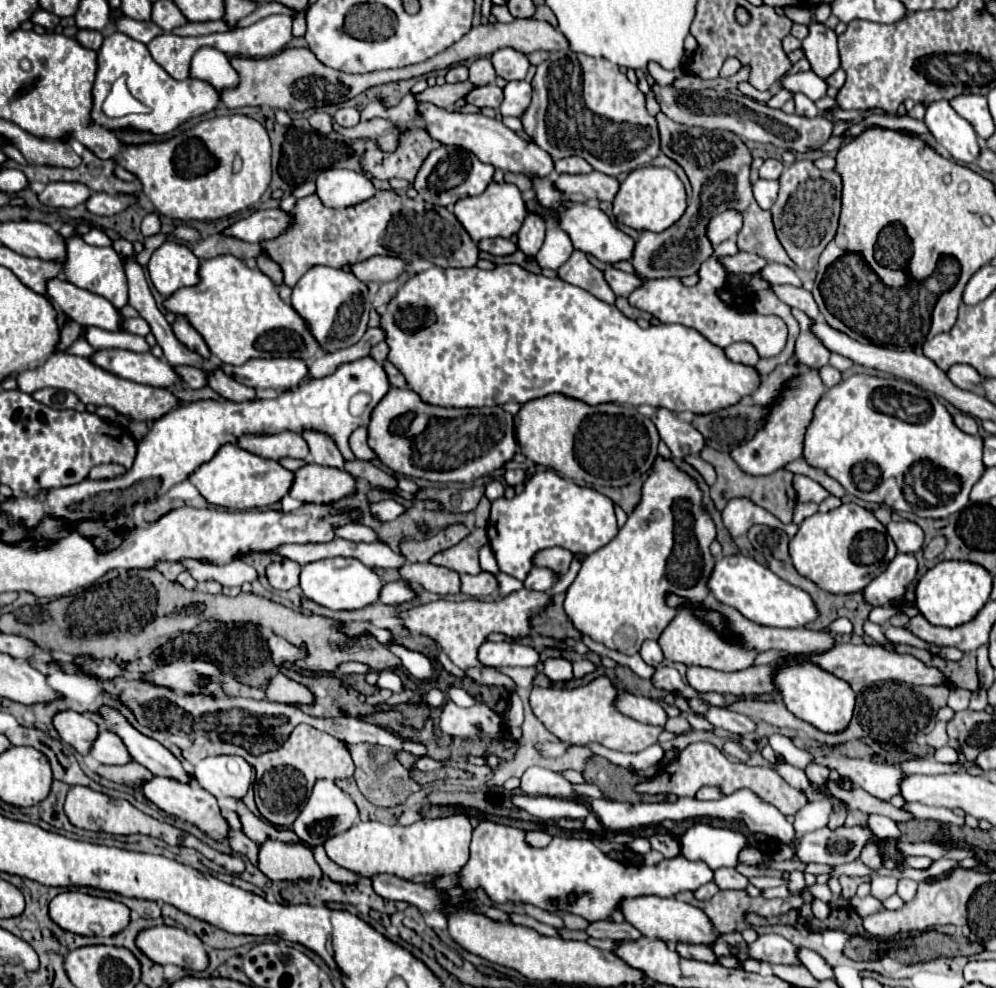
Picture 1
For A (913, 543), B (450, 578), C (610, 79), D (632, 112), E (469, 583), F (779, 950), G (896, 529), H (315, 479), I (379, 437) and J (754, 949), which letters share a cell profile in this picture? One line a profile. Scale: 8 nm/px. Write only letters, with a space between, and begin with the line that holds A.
A G
B
C D
E
F J
H
I

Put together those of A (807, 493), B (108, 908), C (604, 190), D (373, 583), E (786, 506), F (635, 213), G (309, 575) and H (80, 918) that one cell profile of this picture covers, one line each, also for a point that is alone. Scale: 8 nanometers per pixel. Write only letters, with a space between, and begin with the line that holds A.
A
B H
C
D G
E
F

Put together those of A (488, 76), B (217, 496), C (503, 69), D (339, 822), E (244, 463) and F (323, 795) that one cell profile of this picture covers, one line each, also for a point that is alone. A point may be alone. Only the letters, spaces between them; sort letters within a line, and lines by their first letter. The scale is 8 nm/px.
A
B E
C
D F

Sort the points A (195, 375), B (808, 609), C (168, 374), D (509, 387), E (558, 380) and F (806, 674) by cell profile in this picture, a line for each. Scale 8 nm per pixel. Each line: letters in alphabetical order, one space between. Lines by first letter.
A
B
C
D E
F

